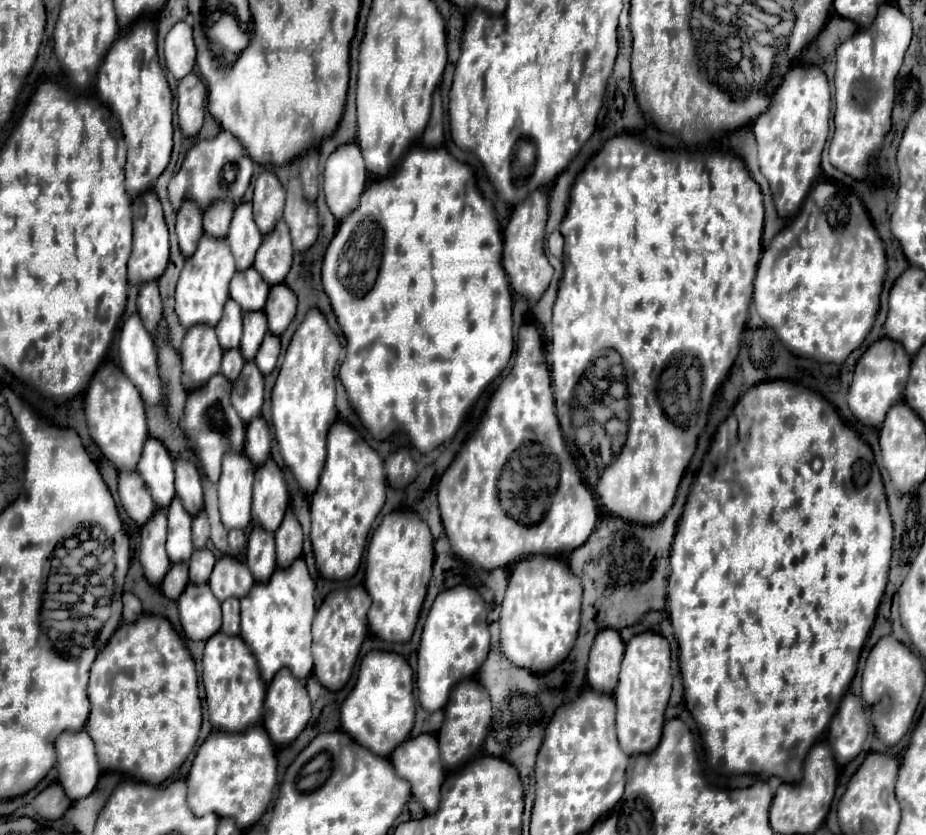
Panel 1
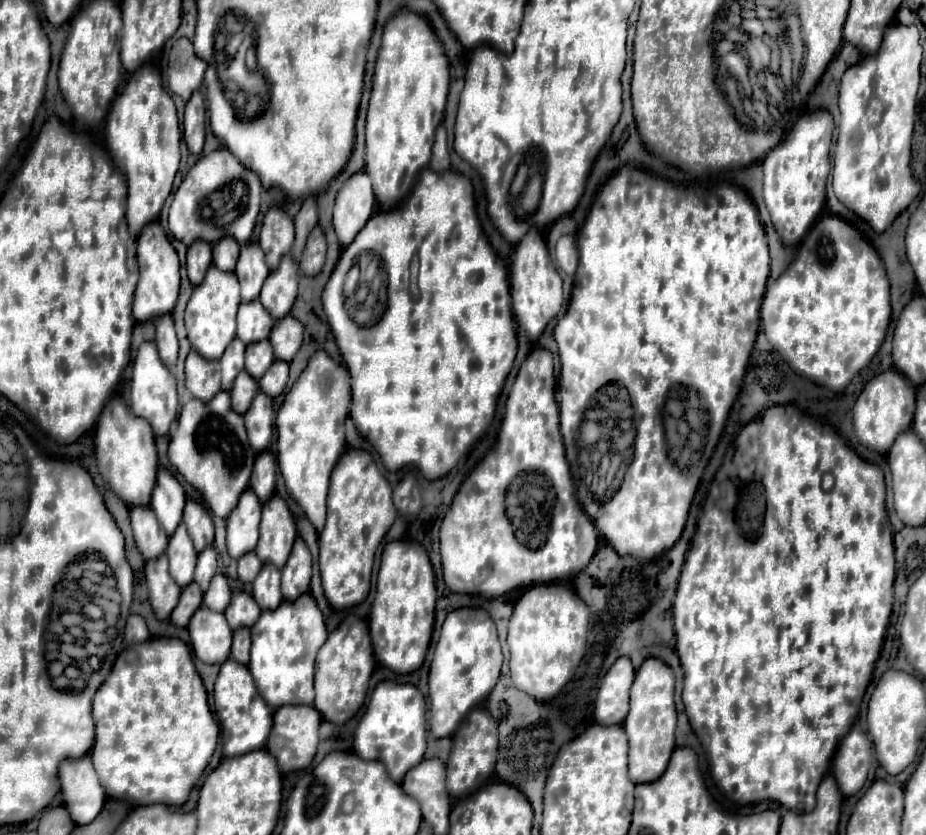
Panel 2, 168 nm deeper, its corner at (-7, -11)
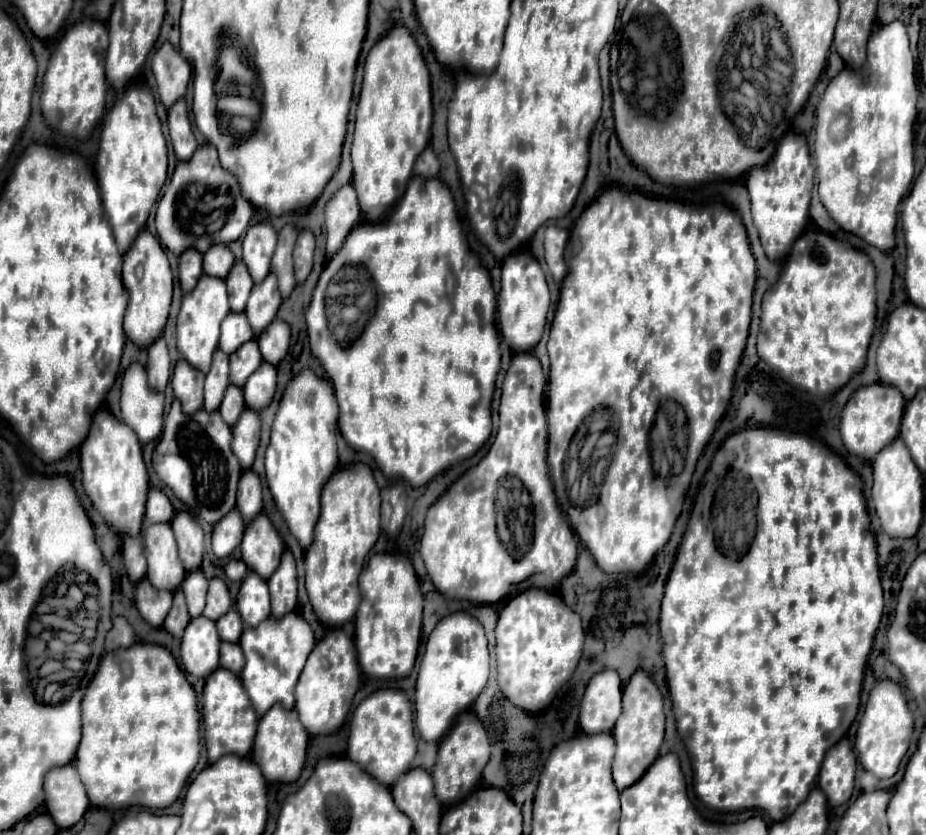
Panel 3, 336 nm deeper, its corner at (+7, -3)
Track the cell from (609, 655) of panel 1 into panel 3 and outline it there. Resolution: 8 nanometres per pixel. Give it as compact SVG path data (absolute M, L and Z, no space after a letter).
M615 670L595 674L581 700L579 726L585 734L611 732L621 714L621 680Z

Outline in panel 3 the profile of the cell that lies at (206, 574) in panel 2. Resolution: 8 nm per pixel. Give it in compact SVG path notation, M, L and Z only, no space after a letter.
M201 570L187 574L187 578L181 584L185 596L187 596L187 606L191 618L197 618L203 614L205 600L207 600L207 578L203 576Z

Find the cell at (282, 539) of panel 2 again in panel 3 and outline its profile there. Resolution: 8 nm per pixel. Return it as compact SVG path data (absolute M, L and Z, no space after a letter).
M265 514L257 516L257 520L245 528L241 554L247 568L263 580L269 580L269 576L277 570L283 554L283 542Z

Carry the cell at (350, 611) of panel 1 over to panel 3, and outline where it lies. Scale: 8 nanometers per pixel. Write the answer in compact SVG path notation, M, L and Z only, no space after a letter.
M341 628L331 630L323 640L315 644L295 688L295 710L305 732L311 736L327 736L337 732L351 710L353 696L361 683L361 671L357 668L357 652L351 636Z

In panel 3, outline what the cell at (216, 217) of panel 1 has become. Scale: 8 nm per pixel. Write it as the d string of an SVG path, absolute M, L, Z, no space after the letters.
M215 244L213 248L209 248L209 252L203 254L203 270L207 276L227 278L233 264L235 264L235 256L225 244Z

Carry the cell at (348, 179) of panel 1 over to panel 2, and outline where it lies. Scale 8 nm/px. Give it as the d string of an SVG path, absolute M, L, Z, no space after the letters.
M357 172L341 186L335 208L333 228L343 246L349 246L359 230L375 212L375 194L367 172Z

